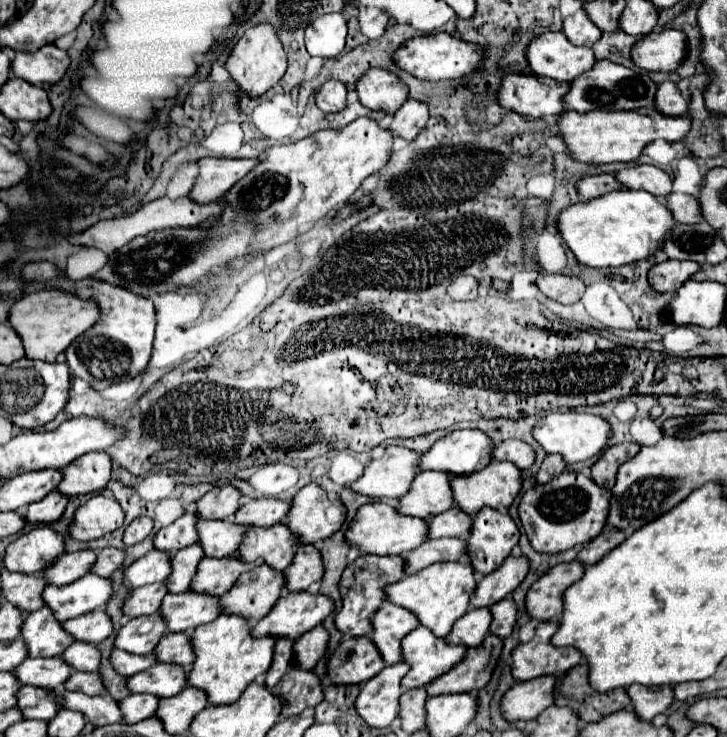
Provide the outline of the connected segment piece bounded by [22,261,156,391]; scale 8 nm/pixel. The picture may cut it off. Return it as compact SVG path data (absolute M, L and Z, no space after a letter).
M48 261L42 263L24 263L22 265L22 281L24 283L44 283L52 289L64 289L80 299L94 299L100 309L100 323L92 325L80 337L76 337L70 347L64 351L68 357L68 367L72 375L82 377L94 389L102 391L110 383L126 381L140 375L152 355L156 313L154 303L142 295L136 295L124 287L110 285L100 279L80 279L72 281L64 275L64 271Z

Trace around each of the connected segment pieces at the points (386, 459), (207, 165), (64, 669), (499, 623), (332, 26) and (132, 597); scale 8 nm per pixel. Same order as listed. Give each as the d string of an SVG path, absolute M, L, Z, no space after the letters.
M386 447L384 455L380 459L372 459L362 477L352 483L352 491L372 499L400 499L416 475L416 459L420 459L416 451L404 447Z
M204 157L200 163L200 175L192 187L190 199L200 199L200 203L212 203L232 189L246 173L250 173L260 161L258 159L224 159L224 157Z
M52 657L52 659L24 659L24 663L20 663L14 669L16 679L20 681L20 685L32 685L32 687L42 687L42 689L56 689L64 683L64 679L68 679L68 675L72 673L72 667L68 667L60 657Z
M508 597L508 599L502 599L500 603L494 603L490 607L490 613L492 613L492 623L490 623L490 633L498 635L500 639L508 637L512 633L512 627L516 625L516 605L514 601Z
M328 13L306 27L306 49L318 57L338 57L344 49L346 19L342 13Z
M152 583L152 585L144 585L144 587L138 587L138 589L132 589L128 593L128 597L124 599L122 613L128 619L142 617L142 615L152 615L152 613L158 611L160 599L164 595L166 595L164 583Z

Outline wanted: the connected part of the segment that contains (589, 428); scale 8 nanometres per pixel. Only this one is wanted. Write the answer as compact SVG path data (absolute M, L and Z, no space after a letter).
M576 411L550 413L542 417L532 429L532 437L542 445L542 449L546 453L562 455L564 463L568 465L600 455L608 443L608 435L610 435L610 425L602 417L590 415L590 413L576 413Z

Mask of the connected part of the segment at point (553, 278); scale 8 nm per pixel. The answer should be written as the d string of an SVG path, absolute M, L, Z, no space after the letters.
M540 273L536 279L536 287L550 299L560 301L564 305L580 301L584 293L584 283L578 277L570 275L544 275Z

